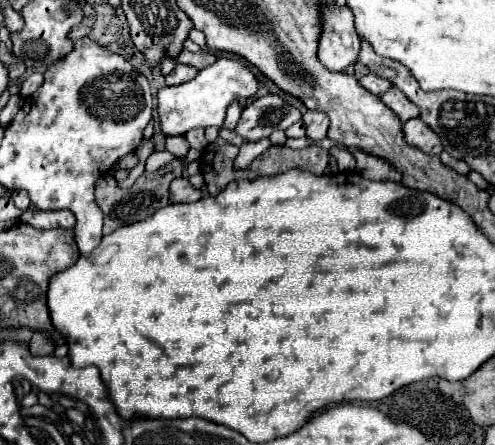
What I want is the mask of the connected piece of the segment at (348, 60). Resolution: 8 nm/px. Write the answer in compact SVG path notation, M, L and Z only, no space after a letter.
M324 3L320 7L320 41L318 59L330 71L344 71L356 61L360 37L354 27L354 15L348 5Z

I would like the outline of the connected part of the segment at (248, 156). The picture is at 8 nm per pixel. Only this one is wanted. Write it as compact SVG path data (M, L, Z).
M262 139L262 141L254 141L254 143L252 143L252 141L242 143L242 145L240 145L240 153L238 153L234 165L236 165L236 167L246 167L254 157L258 157L258 155L260 155L262 151L266 151L270 145L272 145L270 139Z

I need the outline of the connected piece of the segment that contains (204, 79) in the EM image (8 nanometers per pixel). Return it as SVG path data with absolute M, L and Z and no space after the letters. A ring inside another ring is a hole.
M220 57L214 65L198 71L198 75L176 87L162 87L158 91L158 113L160 125L166 135L180 135L196 127L222 127L226 109L240 101L256 95L258 79L250 73L250 69L238 59Z

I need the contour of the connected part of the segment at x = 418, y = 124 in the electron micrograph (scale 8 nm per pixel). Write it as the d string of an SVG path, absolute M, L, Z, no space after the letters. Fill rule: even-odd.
M410 119L404 123L404 135L412 141L414 147L422 149L428 155L440 155L442 143L440 137L422 121L422 119Z

